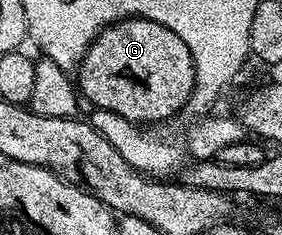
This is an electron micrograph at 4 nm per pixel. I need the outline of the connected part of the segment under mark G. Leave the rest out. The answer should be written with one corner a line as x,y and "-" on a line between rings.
142,16
104,28
81,60
80,72
79,90
85,100
133,124
145,124
141,126
157,126
160,120
180,113
195,86
195,66
187,42
175,30

